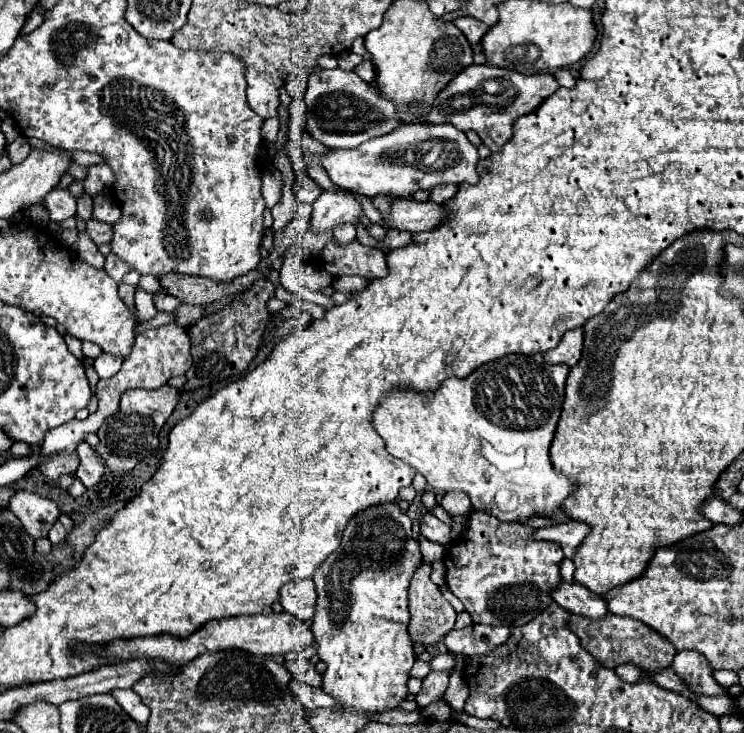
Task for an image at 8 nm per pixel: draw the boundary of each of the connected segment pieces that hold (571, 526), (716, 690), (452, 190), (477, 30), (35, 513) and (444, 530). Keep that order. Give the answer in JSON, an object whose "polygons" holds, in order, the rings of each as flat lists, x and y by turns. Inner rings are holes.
{"polygons":[[[567,520,561,524,553,524,547,528,537,528,531,538,533,540,547,540,547,542,555,542,561,546,561,550,565,552,565,558,573,558,573,552,579,548,579,542,583,542,583,538,589,534,589,526,577,520]],[[679,652,671,666,699,694,723,694,723,688,719,688,719,684,713,680,711,668,707,668,707,660,703,660,703,656,699,656,697,652]],[[439,184,431,190,431,200,435,202,445,202,445,200,451,200,455,194,457,194,457,184]],[[463,16,463,18,455,18,455,26,467,36,467,40,471,44,479,44,481,38,489,32,489,26,483,24,481,20,477,18,471,18,471,16]],[[17,490,9,502,11,512,21,520,23,528,31,538,45,538,51,530,51,524,59,518,59,508,53,500,43,498,35,492]],[[427,512,421,520,421,534,431,542,447,544,451,540,451,526,435,518,431,512]]]}

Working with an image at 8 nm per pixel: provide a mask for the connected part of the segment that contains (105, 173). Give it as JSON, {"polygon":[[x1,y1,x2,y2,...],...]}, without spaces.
{"polygon":[[97,164,97,166,91,166,87,170,89,170,89,176,83,182,83,186,85,186,85,192,89,196,101,194,103,190,107,190,115,182,115,174,107,164]]}

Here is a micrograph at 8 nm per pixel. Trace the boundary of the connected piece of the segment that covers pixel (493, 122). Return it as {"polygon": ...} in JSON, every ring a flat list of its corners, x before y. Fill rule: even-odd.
{"polygon":[[491,64,485,66,467,66,463,72,459,72,447,88,443,88,443,112,441,120,423,120,423,124,453,124,461,132,475,130,483,144,491,152,501,152,501,148,511,140,513,136,513,122,533,110,539,108,539,104,555,94,559,90,559,84,553,74,521,74,515,70,503,70]]}

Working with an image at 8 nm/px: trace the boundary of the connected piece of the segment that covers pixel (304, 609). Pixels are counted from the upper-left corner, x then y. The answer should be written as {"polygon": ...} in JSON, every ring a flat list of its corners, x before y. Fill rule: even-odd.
{"polygon":[[293,580,281,588,281,606,293,616,309,622,315,614,315,584,313,580]]}

